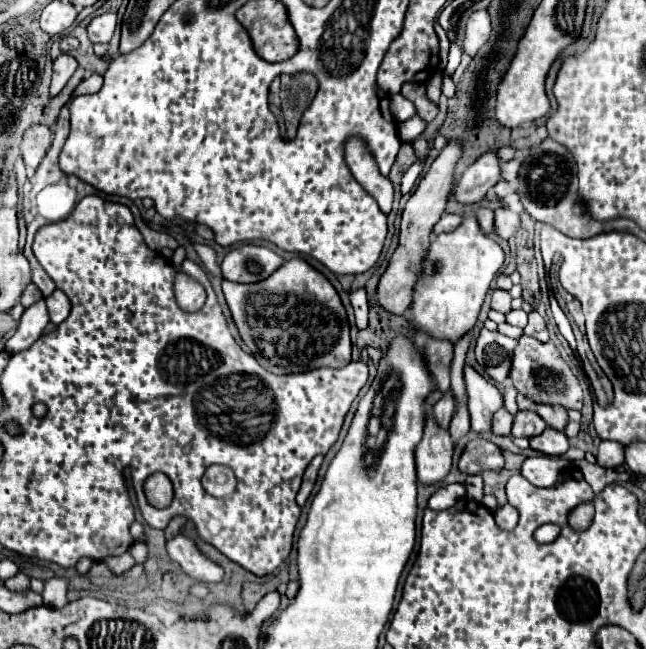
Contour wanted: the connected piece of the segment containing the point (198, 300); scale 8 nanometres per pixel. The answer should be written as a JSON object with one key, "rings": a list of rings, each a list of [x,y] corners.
{"rings":[[[179,272],[175,280],[175,298],[183,310],[195,312],[205,304],[205,290],[199,282]]]}

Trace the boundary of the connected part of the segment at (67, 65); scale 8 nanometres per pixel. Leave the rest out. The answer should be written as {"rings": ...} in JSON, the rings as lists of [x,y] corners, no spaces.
{"rings":[[[61,54],[59,58],[55,58],[53,80],[51,80],[51,96],[59,94],[63,90],[63,86],[67,84],[67,80],[73,76],[75,70],[77,70],[77,60],[71,54]]]}

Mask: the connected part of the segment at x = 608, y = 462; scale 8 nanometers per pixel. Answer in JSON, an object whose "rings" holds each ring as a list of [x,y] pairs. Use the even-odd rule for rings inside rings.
{"rings":[[[601,442],[597,450],[597,464],[603,468],[617,468],[625,462],[625,448],[617,442]]]}

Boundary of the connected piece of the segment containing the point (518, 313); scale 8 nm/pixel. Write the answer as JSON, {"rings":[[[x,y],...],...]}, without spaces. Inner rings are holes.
{"rings":[[[511,310],[511,312],[507,314],[507,322],[509,322],[511,326],[525,328],[525,324],[527,324],[527,312],[525,312],[525,310]]]}

